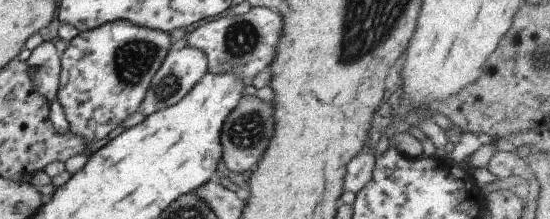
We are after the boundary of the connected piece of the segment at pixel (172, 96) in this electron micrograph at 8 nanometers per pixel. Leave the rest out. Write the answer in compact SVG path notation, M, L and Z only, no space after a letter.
M188 45L180 48L180 50L170 51L165 57L161 68L153 77L152 83L139 107L139 112L144 114L145 117L148 117L167 107L176 105L186 97L188 92L191 92L198 85L198 82L207 73L208 64L204 52L191 48Z

